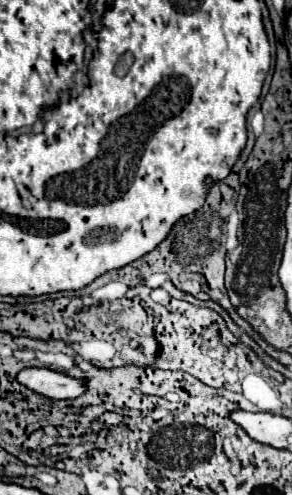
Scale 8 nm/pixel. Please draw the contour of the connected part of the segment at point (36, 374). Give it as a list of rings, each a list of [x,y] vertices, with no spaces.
[[[25,368],[17,374],[17,380],[29,390],[55,400],[77,398],[85,392],[85,384],[81,380],[49,368]]]

